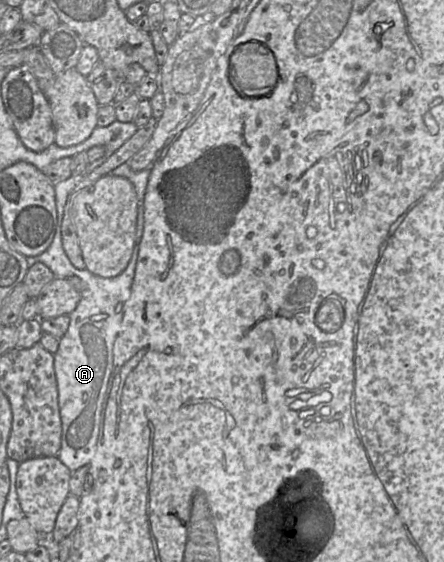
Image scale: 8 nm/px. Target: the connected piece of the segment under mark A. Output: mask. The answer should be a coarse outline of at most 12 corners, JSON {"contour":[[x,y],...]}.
{"contour":[[61,222],[26,259],[85,283],[54,354],[62,426],[72,472],[96,450],[113,347],[139,248],[118,276],[72,265]]}

